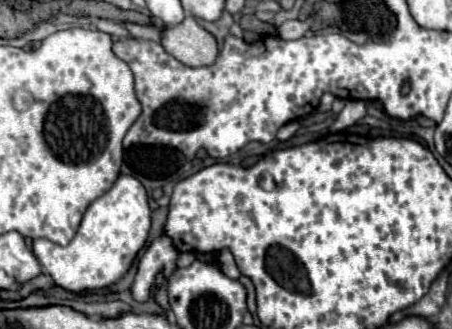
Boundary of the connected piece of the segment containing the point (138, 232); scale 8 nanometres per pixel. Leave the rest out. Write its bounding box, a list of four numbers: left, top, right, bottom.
[32,176,150,292]

